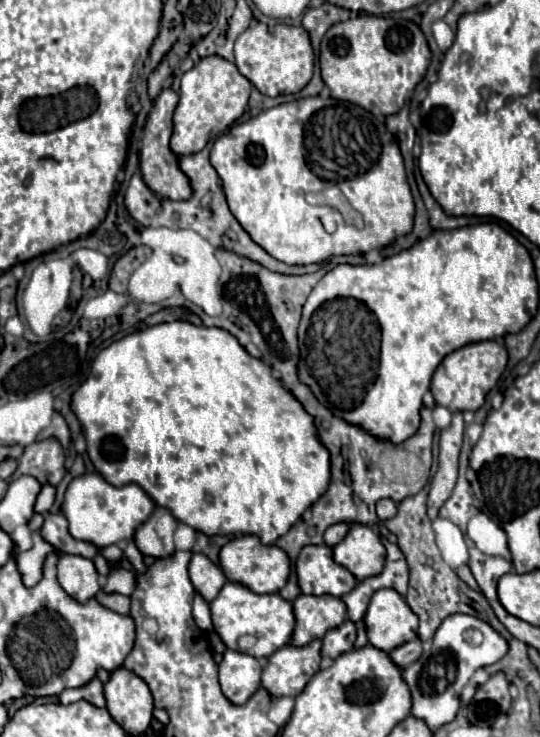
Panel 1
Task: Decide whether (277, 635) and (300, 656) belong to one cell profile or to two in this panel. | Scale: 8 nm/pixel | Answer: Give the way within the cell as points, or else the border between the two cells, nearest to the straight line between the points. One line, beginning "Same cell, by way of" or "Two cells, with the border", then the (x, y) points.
Two cells, with the border (269, 656), (271, 656), (275, 651), (277, 651), (277, 649), (281, 649), (281, 647), (285, 647), (285, 645), (290, 644)

